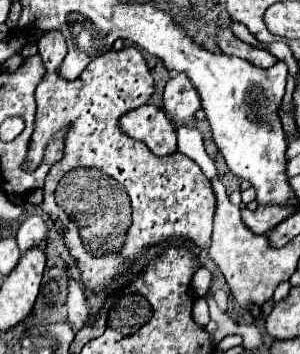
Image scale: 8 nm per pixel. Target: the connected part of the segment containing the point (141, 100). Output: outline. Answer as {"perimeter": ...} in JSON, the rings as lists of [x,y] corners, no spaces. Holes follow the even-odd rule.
{"perimeter":[[[49,31],[41,35],[37,47],[47,67],[47,75],[35,91],[35,131],[23,168],[29,172],[37,169],[43,161],[43,151],[51,135],[67,125],[73,125],[69,131],[65,157],[55,163],[45,177],[41,207],[51,217],[55,227],[63,231],[65,245],[71,257],[75,257],[77,261],[83,285],[93,293],[107,289],[113,281],[129,273],[137,257],[145,255],[149,247],[165,243],[165,239],[185,239],[201,249],[207,249],[211,245],[211,229],[215,217],[215,193],[211,189],[211,181],[187,155],[173,153],[167,157],[155,157],[147,149],[147,145],[131,139],[119,125],[119,119],[125,113],[137,109],[139,105],[145,105],[153,95],[153,77],[145,65],[141,51],[135,47],[109,51],[93,59],[77,79],[67,81],[57,73],[67,55],[63,35],[59,31]],[[75,165],[91,165],[91,169],[99,169],[99,173],[115,177],[115,181],[119,181],[119,185],[127,189],[127,197],[131,197],[131,229],[127,231],[127,241],[119,251],[119,257],[115,257],[115,265],[99,265],[99,261],[83,257],[83,253],[79,253],[79,249],[83,249],[83,245],[79,245],[79,233],[75,233],[71,225],[59,223],[63,221],[63,213],[59,213],[59,205],[55,205],[55,185],[59,183],[59,177],[63,177],[67,169],[75,169]]]}

